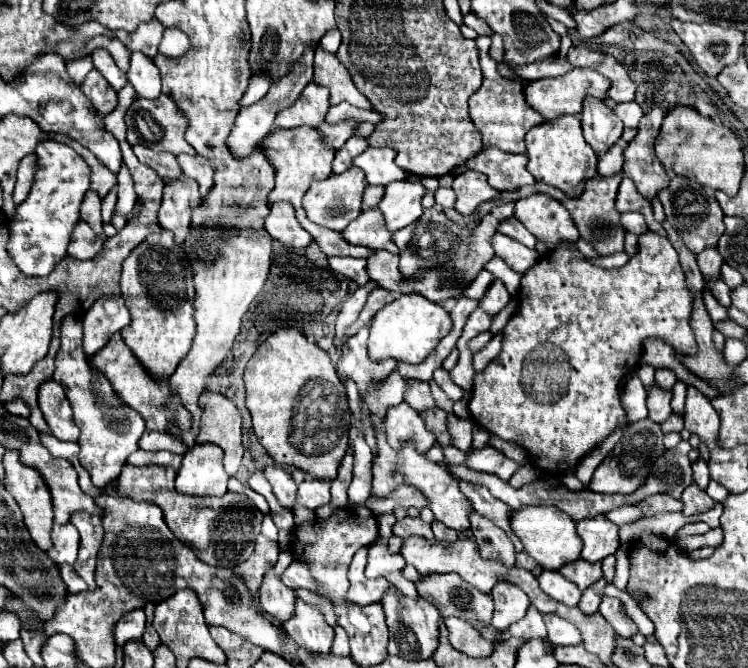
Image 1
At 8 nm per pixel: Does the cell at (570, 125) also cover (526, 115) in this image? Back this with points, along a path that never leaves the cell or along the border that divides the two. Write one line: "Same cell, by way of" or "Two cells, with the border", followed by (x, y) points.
Two cells, with the border (527, 155), (527, 148), (525, 143), (526, 134), (532, 128), (538, 127), (545, 121)

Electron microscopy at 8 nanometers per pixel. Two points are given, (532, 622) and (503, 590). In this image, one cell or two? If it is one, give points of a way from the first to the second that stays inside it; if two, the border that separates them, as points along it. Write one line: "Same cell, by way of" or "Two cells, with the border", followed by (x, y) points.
Two cells, with the border (491, 625), (499, 631), (506, 631), (512, 627), (512, 624), (518, 623), (524, 618), (527, 609), (531, 605)

